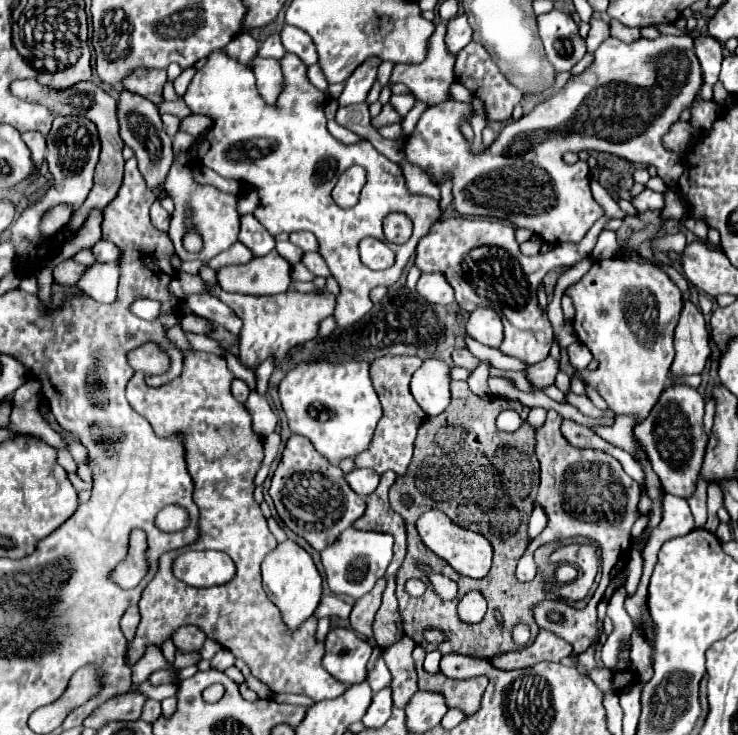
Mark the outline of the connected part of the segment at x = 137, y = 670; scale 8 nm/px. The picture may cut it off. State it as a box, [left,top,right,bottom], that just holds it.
[130,646,172,692]

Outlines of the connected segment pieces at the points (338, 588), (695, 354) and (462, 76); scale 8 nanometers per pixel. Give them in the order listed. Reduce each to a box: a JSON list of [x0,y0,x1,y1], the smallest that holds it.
[[322,528,394,598],[672,300,710,384],[456,42,522,120]]

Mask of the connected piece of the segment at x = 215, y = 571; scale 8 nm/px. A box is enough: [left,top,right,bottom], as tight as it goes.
[174,552,236,588]

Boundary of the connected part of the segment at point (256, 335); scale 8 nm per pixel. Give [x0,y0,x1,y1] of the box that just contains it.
[206,282,336,370]

